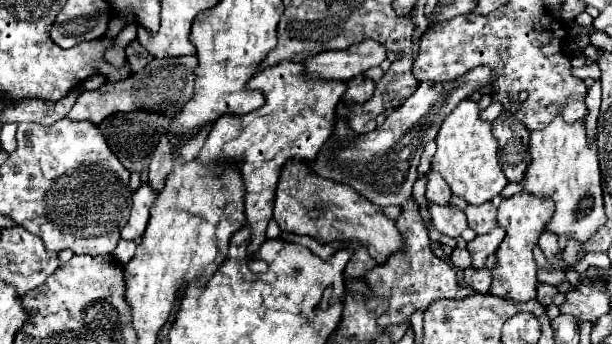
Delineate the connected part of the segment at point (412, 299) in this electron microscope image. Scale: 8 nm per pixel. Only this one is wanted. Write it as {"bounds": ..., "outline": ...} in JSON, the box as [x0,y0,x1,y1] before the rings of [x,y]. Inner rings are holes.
{"bounds":[363,197,473,327],"outline":[[[413,197],[401,207],[401,215],[397,219],[397,229],[405,239],[405,251],[395,253],[385,265],[377,265],[363,277],[363,281],[369,285],[369,289],[373,289],[373,293],[377,293],[377,301],[381,301],[381,297],[385,297],[385,301],[389,301],[385,313],[377,319],[377,323],[381,327],[401,325],[401,323],[409,321],[415,311],[425,311],[437,299],[463,299],[473,293],[469,287],[459,285],[455,267],[447,265],[447,261],[437,259],[433,255],[433,251],[429,247],[427,229],[419,215],[419,205]]]}

